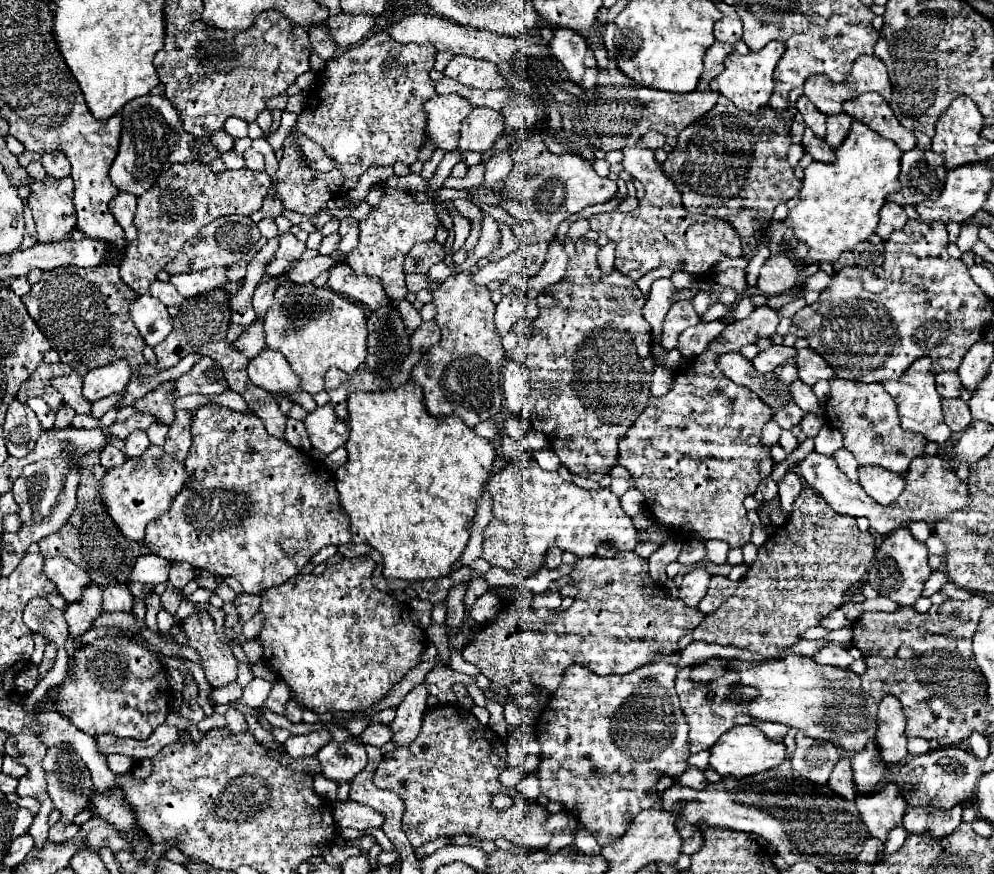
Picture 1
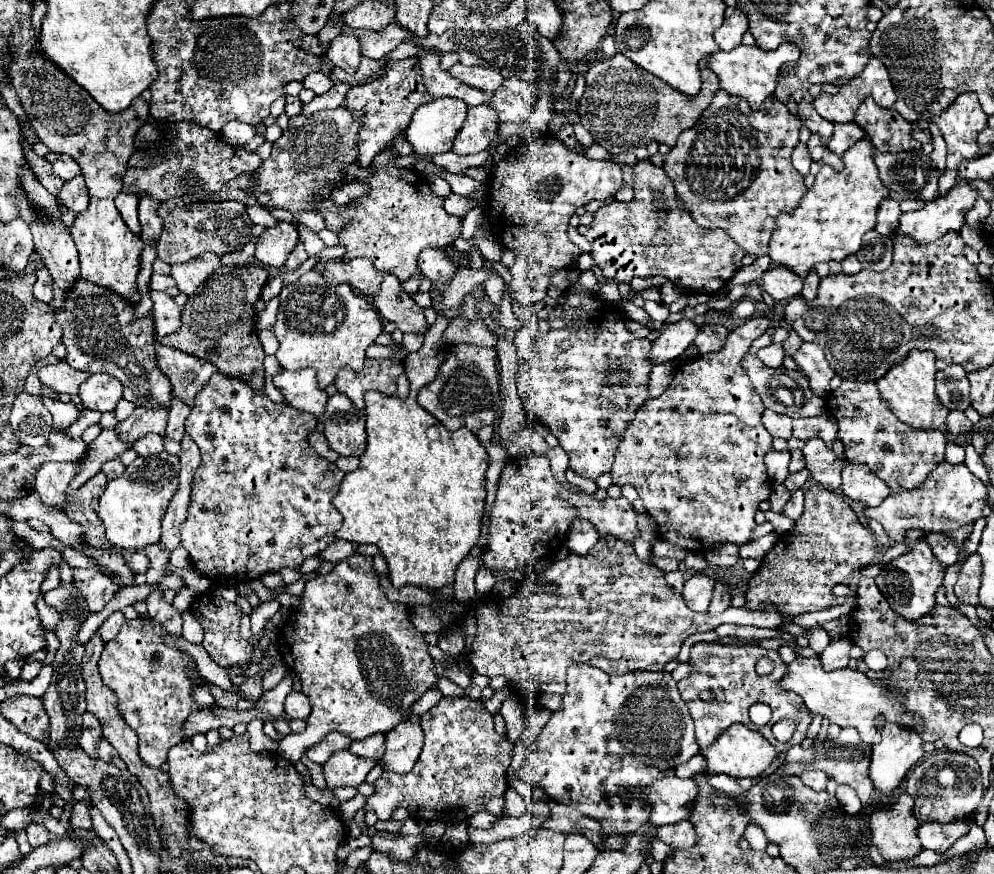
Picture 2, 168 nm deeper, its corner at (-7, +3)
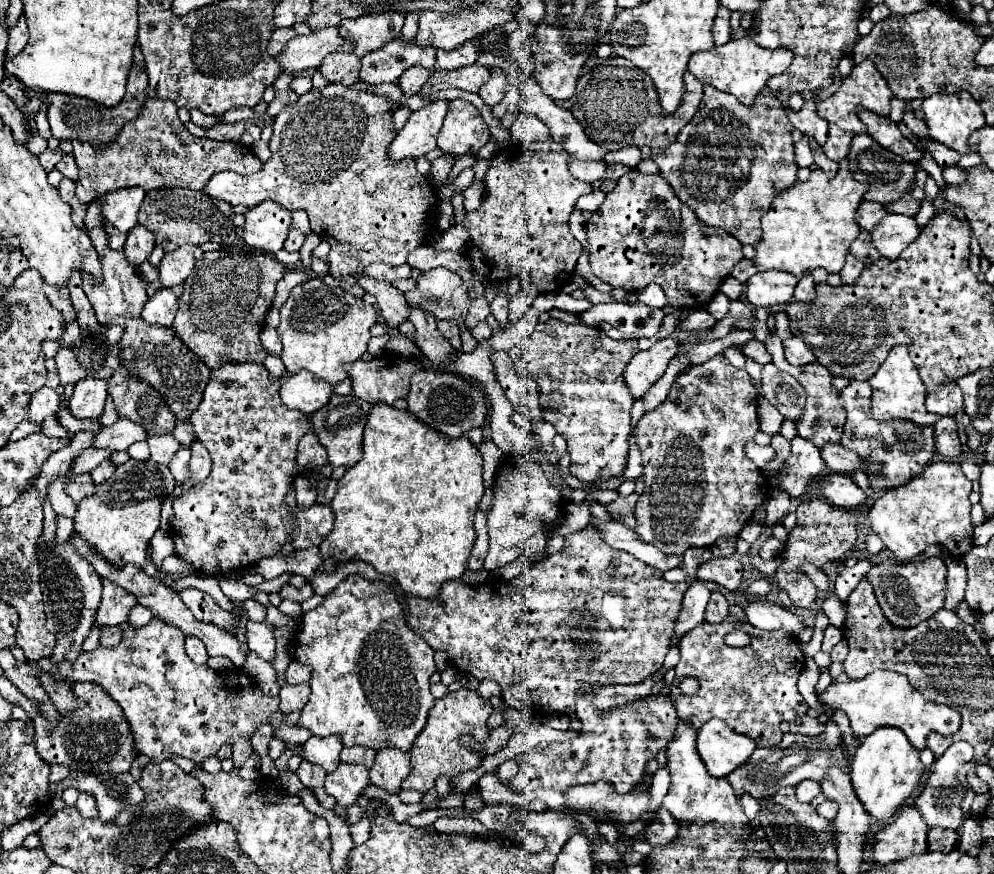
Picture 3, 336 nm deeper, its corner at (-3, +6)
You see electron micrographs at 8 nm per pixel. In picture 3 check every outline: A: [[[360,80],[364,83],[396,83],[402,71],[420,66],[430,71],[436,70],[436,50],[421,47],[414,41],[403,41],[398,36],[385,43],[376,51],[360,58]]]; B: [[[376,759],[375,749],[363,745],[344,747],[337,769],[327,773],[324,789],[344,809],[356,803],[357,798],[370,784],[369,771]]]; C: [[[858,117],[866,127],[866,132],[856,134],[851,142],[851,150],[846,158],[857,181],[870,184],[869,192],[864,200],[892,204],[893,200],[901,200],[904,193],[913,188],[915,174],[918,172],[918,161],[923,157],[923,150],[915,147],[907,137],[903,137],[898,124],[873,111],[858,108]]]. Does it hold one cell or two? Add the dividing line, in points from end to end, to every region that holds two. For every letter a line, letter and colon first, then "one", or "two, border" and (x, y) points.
A: one
B: two, border (340, 762), (363, 764), (369, 769)
C: two, border (865, 132), (878, 144), (916, 163)

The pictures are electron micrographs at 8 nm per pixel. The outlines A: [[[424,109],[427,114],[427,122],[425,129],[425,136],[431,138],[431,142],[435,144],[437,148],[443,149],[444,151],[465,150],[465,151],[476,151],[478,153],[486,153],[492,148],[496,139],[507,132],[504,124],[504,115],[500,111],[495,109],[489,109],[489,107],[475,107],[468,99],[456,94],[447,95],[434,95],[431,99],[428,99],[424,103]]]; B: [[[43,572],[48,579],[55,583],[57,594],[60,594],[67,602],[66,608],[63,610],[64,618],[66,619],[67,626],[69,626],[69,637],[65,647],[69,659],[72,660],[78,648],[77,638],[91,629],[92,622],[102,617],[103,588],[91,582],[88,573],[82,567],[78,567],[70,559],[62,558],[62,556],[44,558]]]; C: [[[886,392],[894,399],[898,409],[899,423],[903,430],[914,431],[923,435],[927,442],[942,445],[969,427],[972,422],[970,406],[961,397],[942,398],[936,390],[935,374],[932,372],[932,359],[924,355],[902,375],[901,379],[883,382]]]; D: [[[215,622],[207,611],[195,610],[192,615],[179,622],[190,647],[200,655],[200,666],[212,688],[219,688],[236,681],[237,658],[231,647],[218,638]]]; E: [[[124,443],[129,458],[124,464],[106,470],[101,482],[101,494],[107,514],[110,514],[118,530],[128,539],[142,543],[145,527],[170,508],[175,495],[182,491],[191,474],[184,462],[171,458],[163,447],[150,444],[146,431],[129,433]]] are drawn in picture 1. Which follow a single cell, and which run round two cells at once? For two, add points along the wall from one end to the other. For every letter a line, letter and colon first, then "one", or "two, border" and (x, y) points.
A: two, border (474, 106), (461, 121), (457, 143), (458, 148)
B: two, border (91, 582), (80, 593), (80, 597), (76, 601), (67, 603)
C: two, border (942, 398), (940, 405), (943, 419), (953, 434)
D: one
E: two, border (151, 444), (140, 456), (131, 456), (129, 458)

